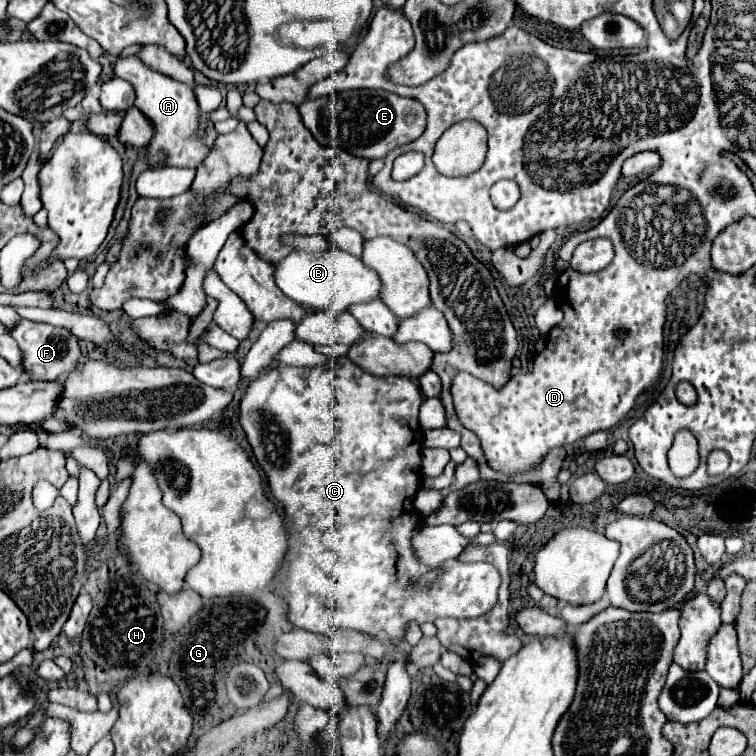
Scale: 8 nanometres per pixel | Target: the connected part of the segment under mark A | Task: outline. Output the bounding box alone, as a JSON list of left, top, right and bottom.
[114,55,208,167]

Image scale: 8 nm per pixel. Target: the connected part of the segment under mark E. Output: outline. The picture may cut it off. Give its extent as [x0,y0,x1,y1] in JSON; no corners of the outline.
[298,89,426,159]

